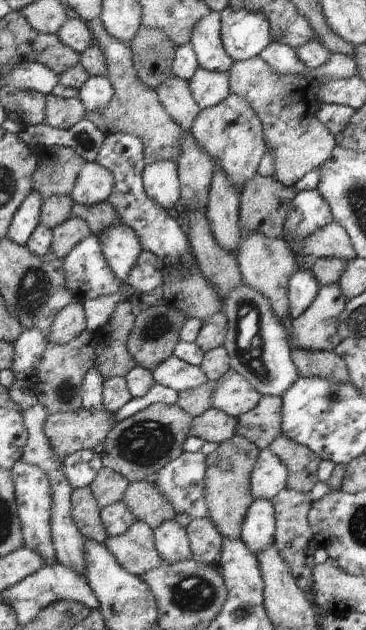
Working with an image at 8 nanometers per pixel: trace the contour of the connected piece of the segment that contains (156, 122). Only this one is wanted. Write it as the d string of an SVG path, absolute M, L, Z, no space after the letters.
M95 18L87 24L92 35L95 35L95 39L97 39L98 47L105 54L108 67L106 76L113 84L114 97L100 113L86 112L84 119L91 120L106 136L121 132L139 138L144 147L144 164L146 166L165 160L177 163L184 129L169 117L158 100L155 90L149 89L137 77L132 60L132 47L109 35L100 18Z

